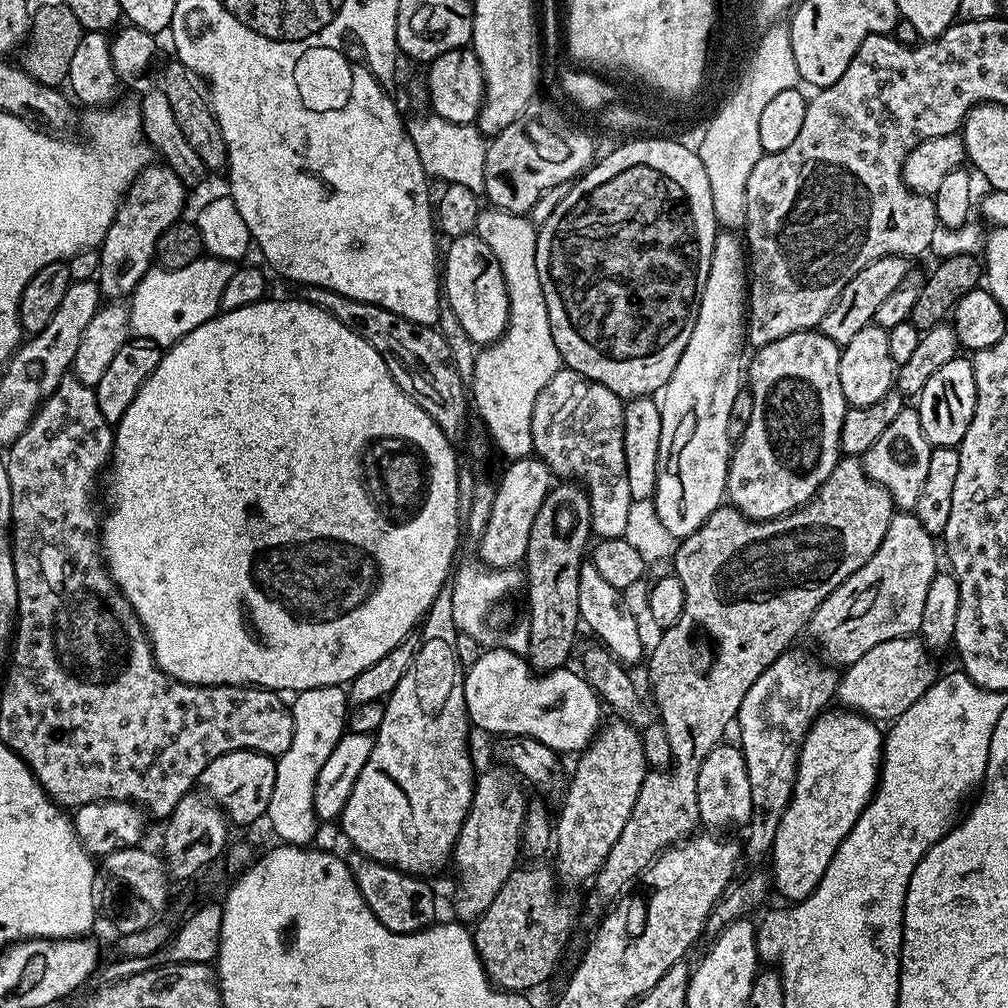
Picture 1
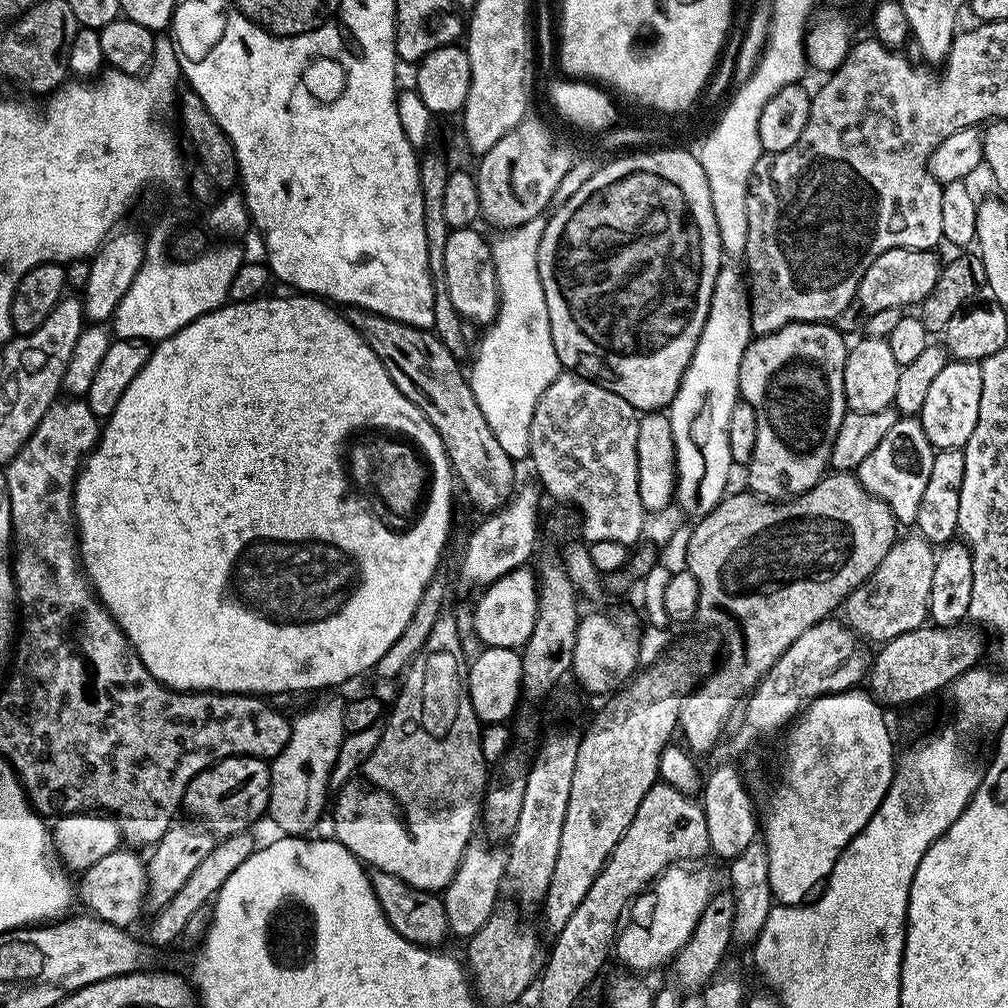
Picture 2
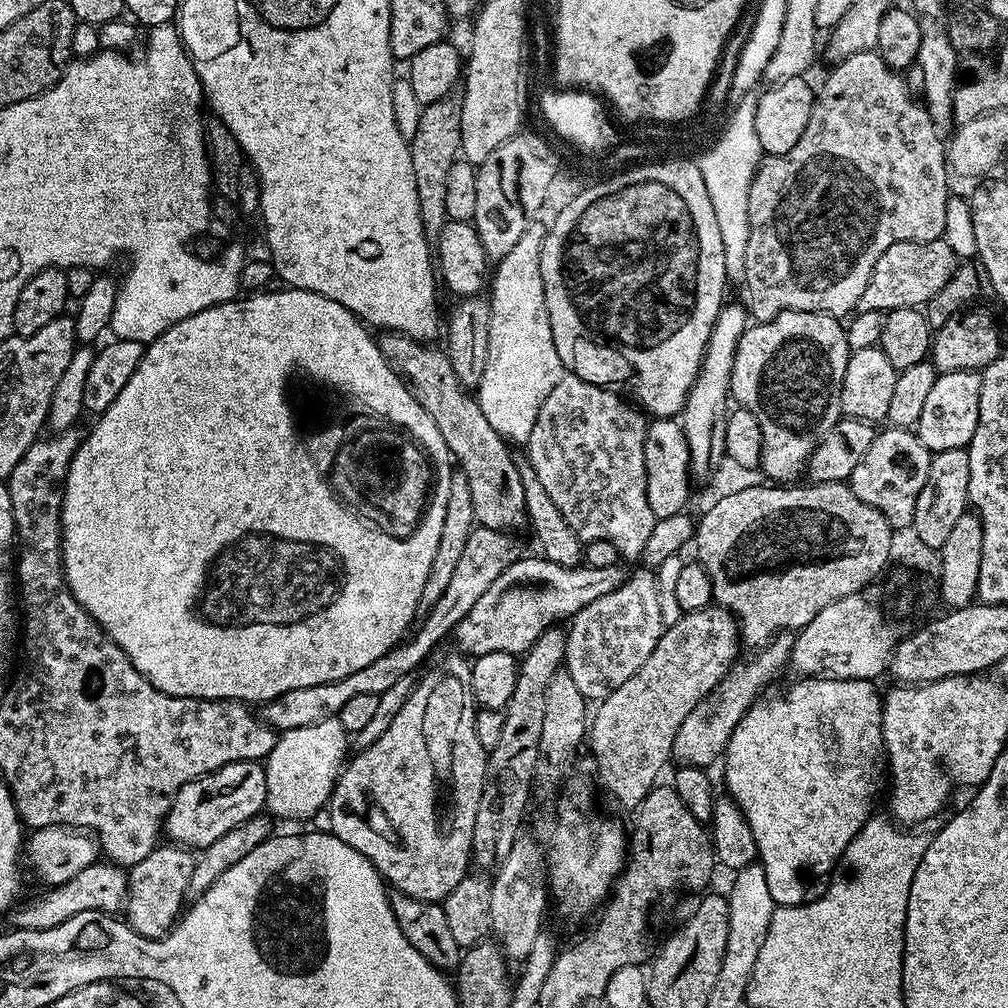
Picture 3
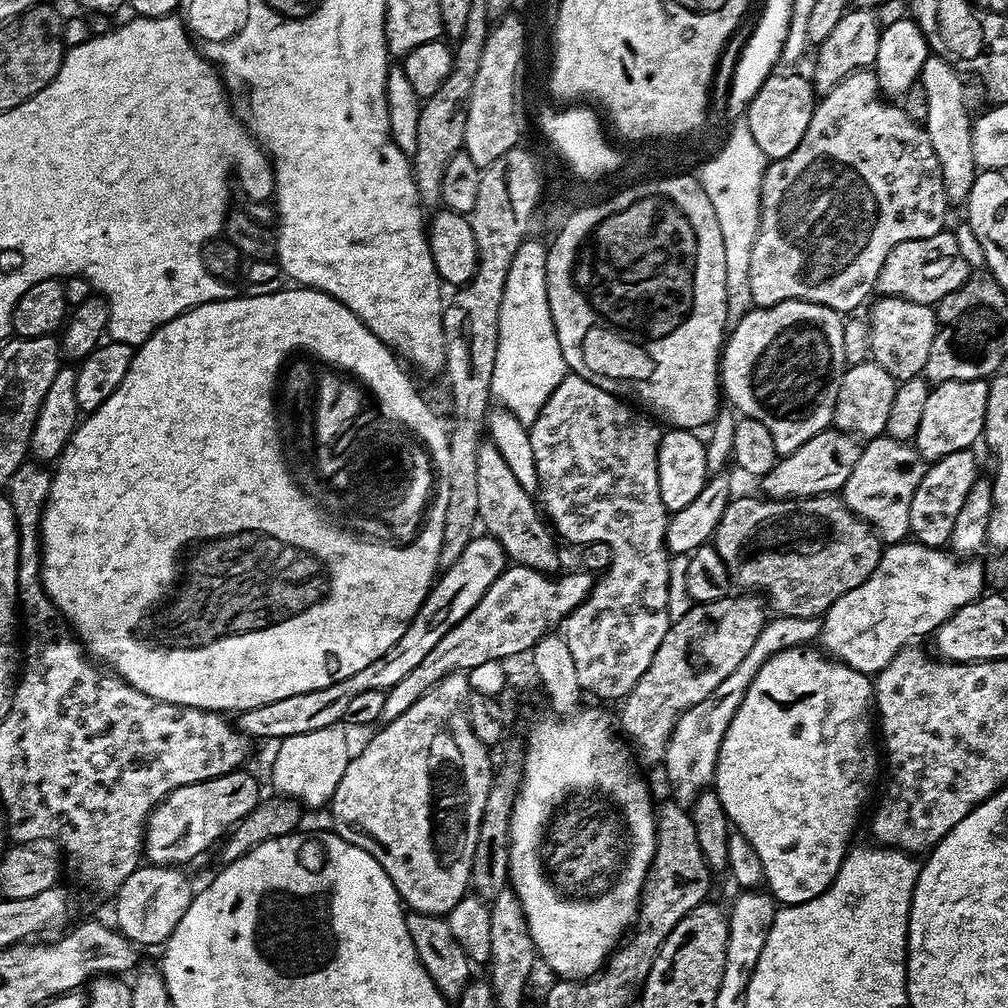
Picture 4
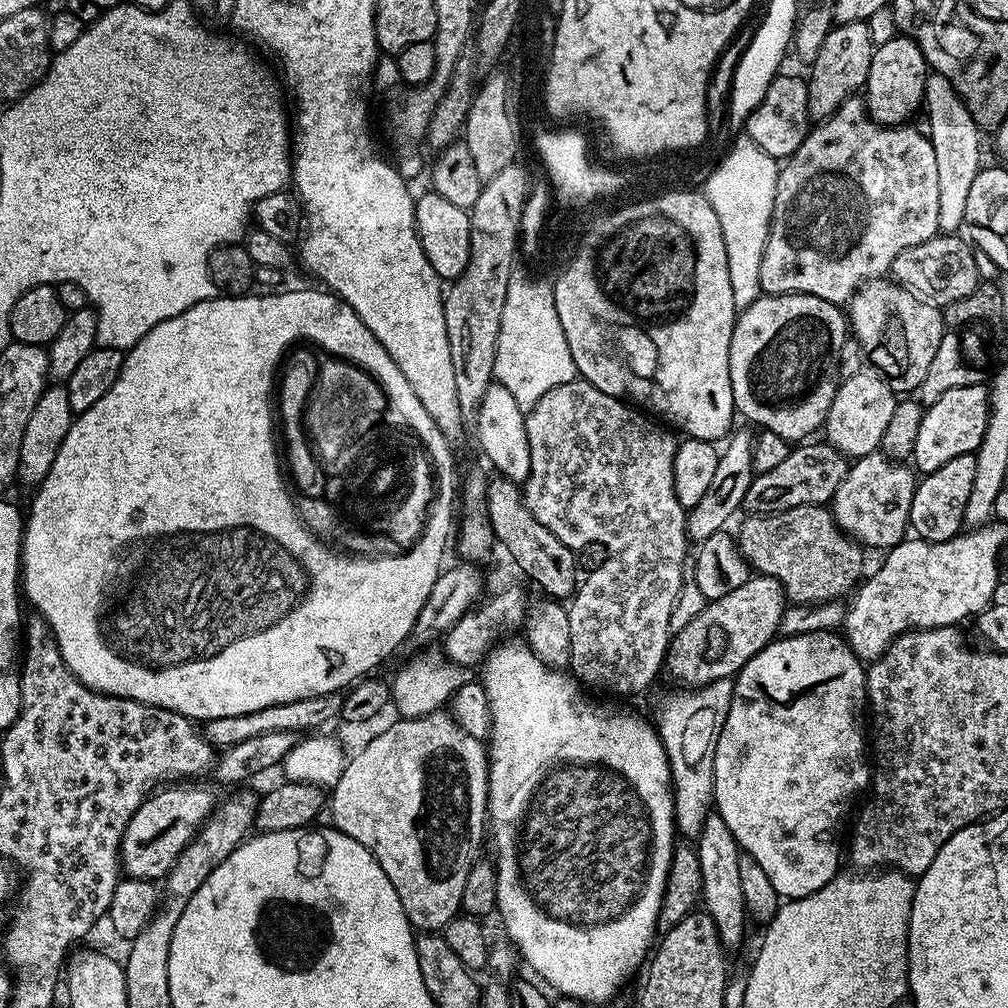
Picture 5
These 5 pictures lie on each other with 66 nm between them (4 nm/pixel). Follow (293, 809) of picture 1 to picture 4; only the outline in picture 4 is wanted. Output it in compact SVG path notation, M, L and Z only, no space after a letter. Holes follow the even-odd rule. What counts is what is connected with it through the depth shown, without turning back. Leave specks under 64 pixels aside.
M340 724L313 730L310 734L294 734L294 738L279 741L276 757L272 760L272 784L277 793L296 801L305 809L323 808L331 801L350 759L348 736Z

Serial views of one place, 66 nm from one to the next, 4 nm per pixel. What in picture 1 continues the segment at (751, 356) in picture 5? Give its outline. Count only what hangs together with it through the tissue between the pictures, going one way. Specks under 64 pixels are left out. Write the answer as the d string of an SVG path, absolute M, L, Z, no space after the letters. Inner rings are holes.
M809 330L807 332L795 332L786 334L786 338L778 338L778 342L770 342L766 346L755 349L751 354L752 361L746 364L746 384L752 393L754 410L750 414L750 422L746 430L741 434L740 439L735 441L732 449L732 459L728 461L728 490L726 500L731 507L738 509L743 516L749 516L752 520L773 520L779 516L784 516L788 512L793 512L795 508L800 508L807 504L817 492L820 491L822 482L830 478L834 466L841 458L840 451L840 431L846 405L842 394L842 382L840 381L840 354L841 345L834 343L830 338L826 338L819 330Z

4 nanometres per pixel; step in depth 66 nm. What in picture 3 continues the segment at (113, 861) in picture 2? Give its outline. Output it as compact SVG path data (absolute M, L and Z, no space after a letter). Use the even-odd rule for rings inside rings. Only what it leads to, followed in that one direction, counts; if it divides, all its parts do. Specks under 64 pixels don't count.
M97 862L86 866L82 874L74 874L70 882L58 884L44 890L37 900L28 900L17 903L7 913L13 929L22 930L46 930L66 922L66 918L74 918L74 914L82 914L82 910L94 910L95 912L107 912L116 914L125 907L128 899L128 873L125 869L111 862Z

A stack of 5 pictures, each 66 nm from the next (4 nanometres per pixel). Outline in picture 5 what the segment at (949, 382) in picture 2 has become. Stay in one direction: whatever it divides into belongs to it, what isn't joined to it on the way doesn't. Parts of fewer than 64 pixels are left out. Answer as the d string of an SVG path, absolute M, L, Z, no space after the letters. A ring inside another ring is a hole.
M984 384L946 390L938 402L925 407L922 426L918 426L918 442L914 442L911 455L911 459L916 460L915 471L927 474L938 470L938 466L946 466L946 462L950 462L950 458L958 458L958 454L975 453L986 434L987 421L988 388Z

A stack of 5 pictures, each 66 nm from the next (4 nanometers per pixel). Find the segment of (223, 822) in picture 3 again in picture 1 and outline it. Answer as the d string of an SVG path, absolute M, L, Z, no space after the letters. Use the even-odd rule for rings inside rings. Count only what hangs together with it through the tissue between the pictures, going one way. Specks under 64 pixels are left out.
M234 750L214 758L214 762L202 770L198 784L233 825L252 824L255 820L265 819L270 794L274 794L275 777L276 760L273 757L250 750Z

